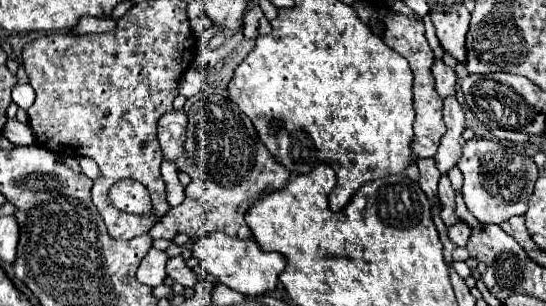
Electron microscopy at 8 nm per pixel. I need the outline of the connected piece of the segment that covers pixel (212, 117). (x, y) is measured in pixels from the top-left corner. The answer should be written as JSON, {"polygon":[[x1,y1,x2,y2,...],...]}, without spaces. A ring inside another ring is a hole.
{"polygon":[[211,94,205,98,199,98,193,102,193,106,187,110,187,138,185,138,185,150,181,158,177,158,177,168,185,174,191,172,191,184,185,188,185,200,183,204,171,208,153,228,151,228,151,238,175,238,177,234,185,233,193,240,203,238,205,234,217,230,217,224,221,226,221,232,235,236,235,238,251,238,251,230,245,222,245,208,249,208,253,202,257,202,263,194,281,188,289,180,289,170,261,144,257,130,253,122,239,110,239,106,221,94]]}

